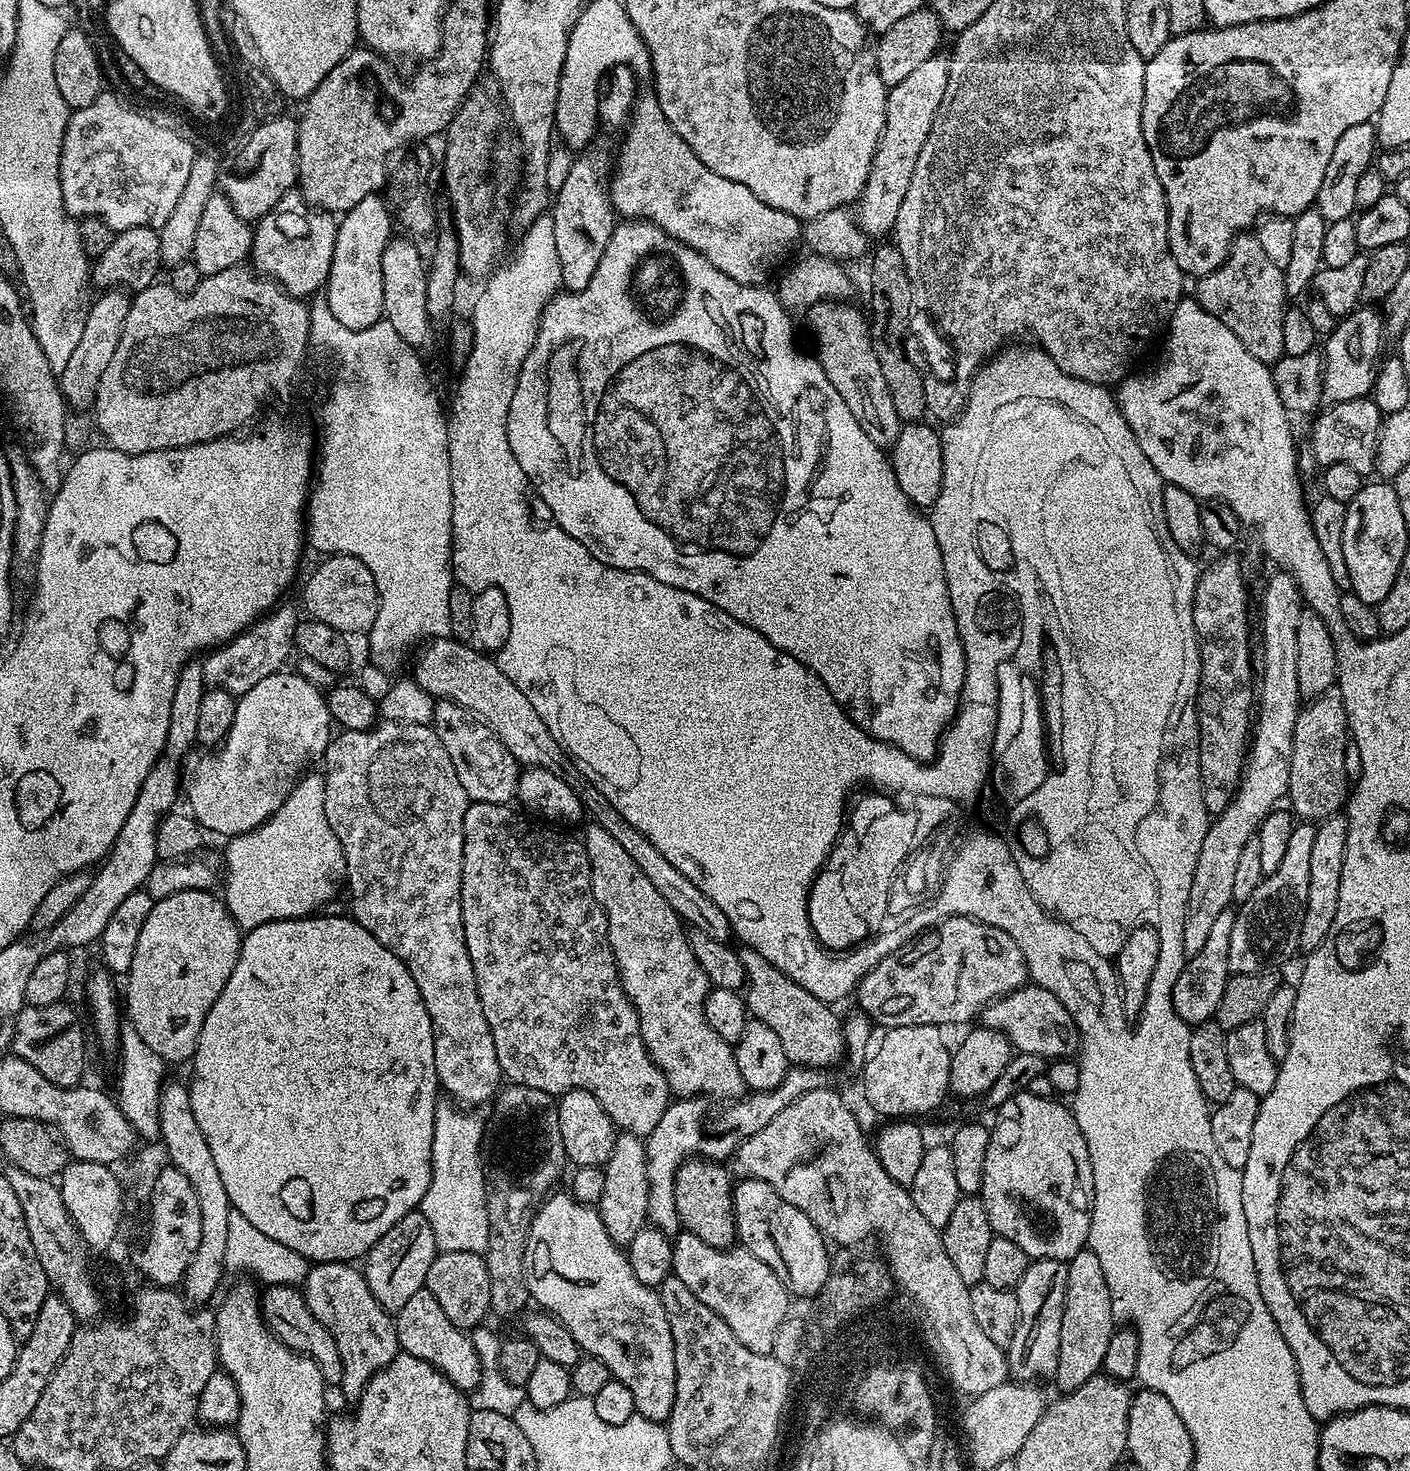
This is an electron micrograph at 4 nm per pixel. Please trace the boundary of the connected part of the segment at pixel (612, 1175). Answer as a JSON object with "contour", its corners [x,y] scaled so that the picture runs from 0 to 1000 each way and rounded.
{"contour":[[[440,770],[435,776],[435,782],[433,787],[427,793],[430,804],[424,819],[427,831],[430,833],[430,839],[436,846],[444,847],[450,844],[452,836],[460,832],[460,815],[461,814],[461,804],[458,801],[458,782],[455,773]]]}

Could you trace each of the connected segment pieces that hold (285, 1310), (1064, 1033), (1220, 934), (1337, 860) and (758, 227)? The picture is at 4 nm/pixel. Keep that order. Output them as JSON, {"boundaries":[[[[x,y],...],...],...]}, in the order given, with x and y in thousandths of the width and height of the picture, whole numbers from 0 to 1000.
{"boundaries":[[[[203,874],[190,874],[187,876],[184,892],[194,907],[206,918],[213,919],[228,931],[230,942],[240,942],[243,939],[243,923],[240,920],[240,915],[237,915],[237,910],[234,910],[234,904],[220,893],[220,888],[217,888],[215,878],[212,875]]],[[[730,668],[714,674],[709,679],[700,683],[694,693],[697,698],[710,702],[721,716],[738,717],[743,722],[762,719],[766,712],[766,701],[762,692],[759,692],[759,687],[756,687],[756,684],[753,684],[753,681],[750,681],[745,673],[738,672],[737,669]]],[[[873,617],[867,619],[867,622],[862,625],[861,630],[858,632],[858,636],[855,637],[855,640],[853,642],[852,646],[850,646],[850,649],[840,652],[838,662],[835,662],[835,668],[833,668],[831,683],[835,689],[835,692],[838,692],[838,695],[841,695],[844,697],[860,693],[864,687],[864,681],[867,681],[867,673],[870,673],[870,668],[872,663],[871,660],[871,655],[872,654],[872,635],[875,633],[876,623],[876,619]]],[[[955,554],[941,555],[933,560],[932,575],[929,583],[929,608],[926,610],[926,619],[923,624],[922,644],[930,647],[943,635],[946,621],[949,621],[949,602],[952,602],[952,586],[955,583]]],[[[460,61],[457,65],[456,63],[452,67],[442,90],[437,118],[433,120],[434,141],[440,148],[453,148],[467,154],[481,165],[495,170],[498,175],[524,193],[541,194],[548,182],[552,182],[561,173],[562,168],[568,165],[569,152],[564,147],[541,139],[537,133],[532,132],[532,129],[529,129],[529,126],[506,118],[496,109],[492,102],[484,97],[478,86],[475,86],[472,77],[470,77],[465,62]]]]}

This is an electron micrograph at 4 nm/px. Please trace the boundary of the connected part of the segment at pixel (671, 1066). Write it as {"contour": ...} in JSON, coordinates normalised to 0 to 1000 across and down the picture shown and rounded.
{"contour":[[[418,559],[416,562],[413,573],[418,586],[420,609],[431,625],[437,658],[452,689],[455,708],[461,719],[471,728],[474,739],[480,746],[499,746],[508,749],[526,747],[529,740],[520,710],[509,706],[501,695],[499,682],[504,670],[501,659],[495,657],[489,646],[486,629],[444,577],[427,562]]]}

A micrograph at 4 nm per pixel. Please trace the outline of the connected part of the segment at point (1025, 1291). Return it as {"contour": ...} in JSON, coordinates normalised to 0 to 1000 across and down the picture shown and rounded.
{"contour":[[[732,857],[728,866],[725,866],[725,872],[719,876],[723,886],[722,901],[719,904],[719,910],[713,918],[715,923],[715,934],[721,939],[738,939],[740,935],[748,936],[750,929],[750,912],[753,907],[753,891],[756,880],[756,866],[757,860],[754,857]]]}

